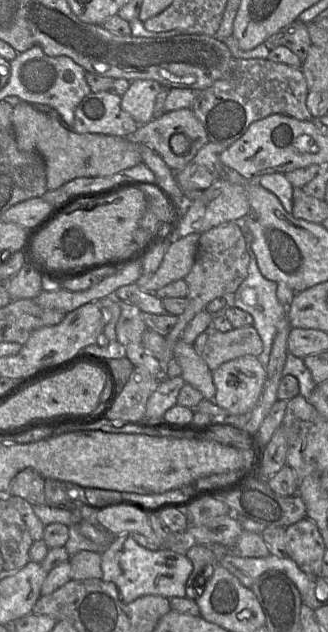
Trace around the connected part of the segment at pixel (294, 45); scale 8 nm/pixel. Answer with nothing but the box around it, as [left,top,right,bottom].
[263,19,312,62]

